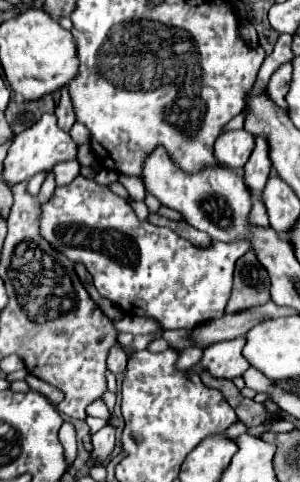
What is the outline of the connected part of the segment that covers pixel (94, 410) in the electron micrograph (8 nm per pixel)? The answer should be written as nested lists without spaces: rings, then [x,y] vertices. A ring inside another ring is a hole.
[[[96,399],[96,401],[92,401],[92,403],[88,405],[88,415],[90,415],[90,417],[100,417],[100,419],[108,421],[110,411],[108,411],[108,407],[106,407],[106,403],[104,403],[102,399]]]

